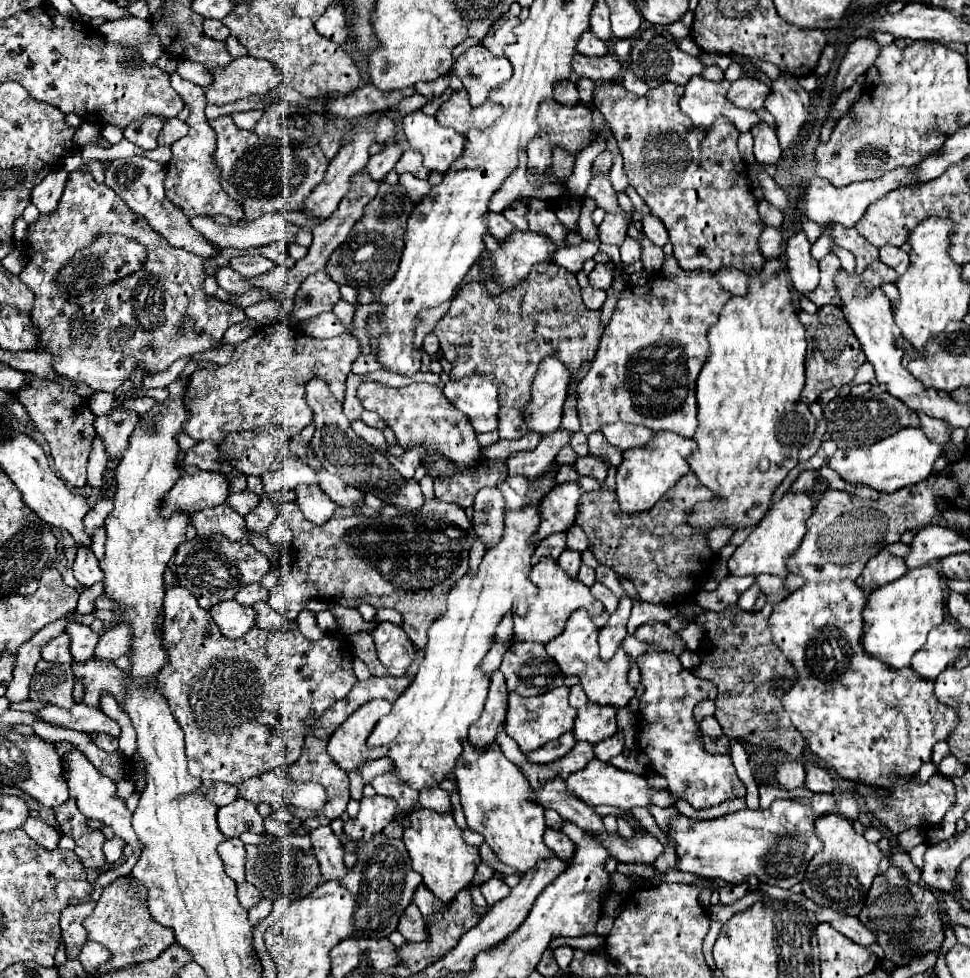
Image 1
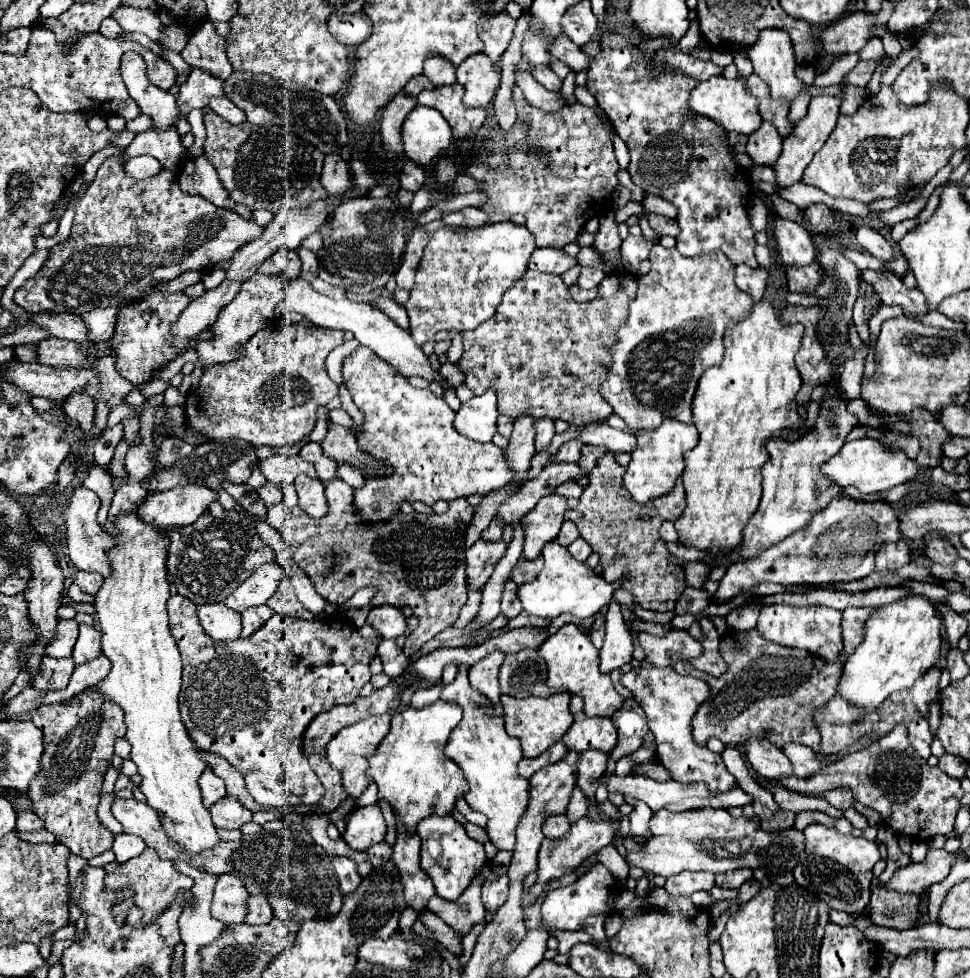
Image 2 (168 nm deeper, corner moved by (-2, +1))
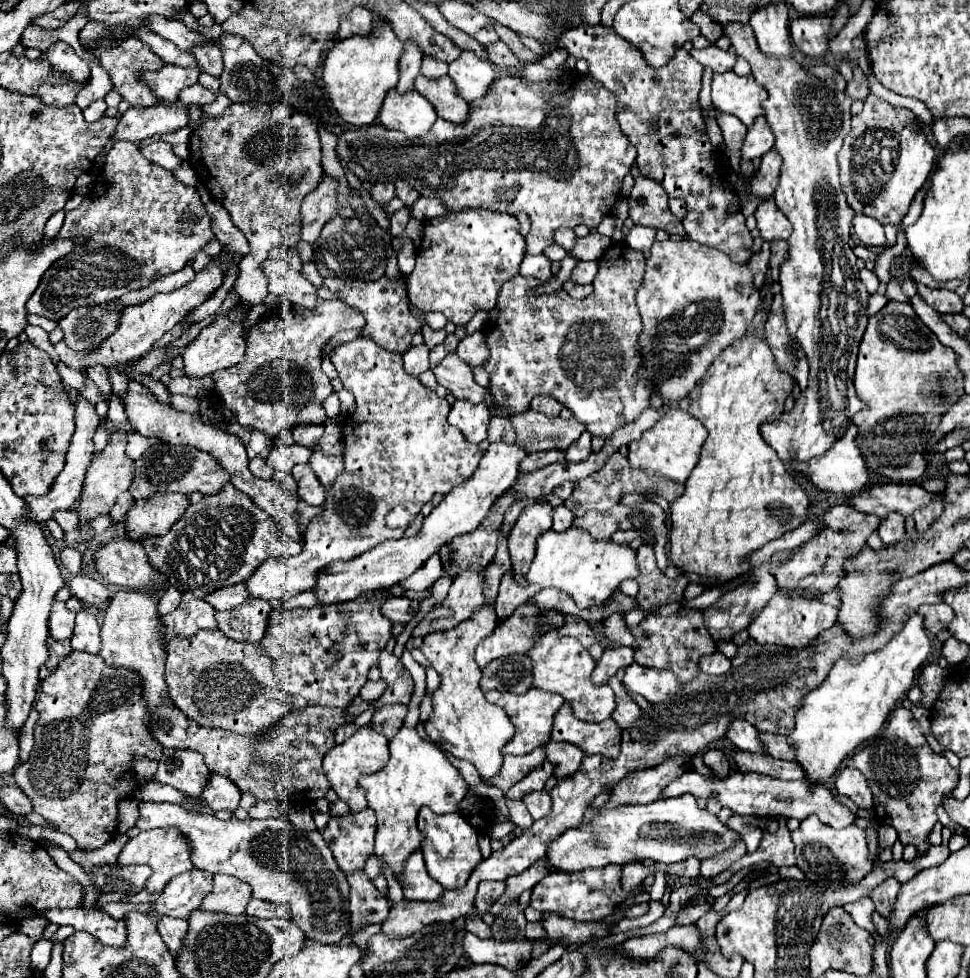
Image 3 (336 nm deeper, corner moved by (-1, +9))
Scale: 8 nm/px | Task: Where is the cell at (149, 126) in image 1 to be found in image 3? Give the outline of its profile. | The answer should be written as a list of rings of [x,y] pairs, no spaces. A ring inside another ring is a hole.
[[[167,65],[161,71],[141,71],[139,73],[139,81],[145,83],[147,87],[151,87],[151,91],[155,91],[155,95],[161,101],[175,103],[179,93],[185,87],[191,87],[193,83],[197,83],[197,71],[195,69]]]

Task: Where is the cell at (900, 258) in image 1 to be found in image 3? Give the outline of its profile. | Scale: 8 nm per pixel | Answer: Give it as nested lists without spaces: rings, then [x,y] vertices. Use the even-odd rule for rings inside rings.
[[[857,213],[853,219],[853,231],[861,239],[861,243],[865,243],[867,247],[883,247],[885,245],[883,225],[875,219],[869,219],[869,217]]]

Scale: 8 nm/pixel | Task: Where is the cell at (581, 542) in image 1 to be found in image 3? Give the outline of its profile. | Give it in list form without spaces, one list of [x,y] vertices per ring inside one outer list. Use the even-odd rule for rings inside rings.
[[[565,505],[557,507],[555,515],[553,515],[553,529],[561,533],[561,531],[567,531],[571,527],[571,523],[573,523],[573,513]]]

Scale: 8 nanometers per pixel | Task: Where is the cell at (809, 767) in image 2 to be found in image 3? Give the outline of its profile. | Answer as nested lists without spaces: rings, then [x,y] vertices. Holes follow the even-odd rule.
[[[761,733],[761,741],[767,747],[767,753],[773,755],[775,759],[785,759],[785,761],[795,761],[795,747],[787,741],[785,735],[771,735],[771,733]]]

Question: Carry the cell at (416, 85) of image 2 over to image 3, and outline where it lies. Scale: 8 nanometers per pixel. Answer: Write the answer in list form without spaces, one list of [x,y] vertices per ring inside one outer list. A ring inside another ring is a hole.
[[[423,57],[423,65],[421,65],[421,75],[425,75],[427,79],[439,79],[439,77],[447,75],[447,63],[435,61],[433,57]]]

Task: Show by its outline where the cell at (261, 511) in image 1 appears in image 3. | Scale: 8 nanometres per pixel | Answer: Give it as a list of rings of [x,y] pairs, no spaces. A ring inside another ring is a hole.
[[[259,457],[249,461],[249,469],[251,469],[253,475],[257,475],[257,477],[261,477],[265,481],[271,481],[273,479],[273,469],[263,459],[259,459]]]

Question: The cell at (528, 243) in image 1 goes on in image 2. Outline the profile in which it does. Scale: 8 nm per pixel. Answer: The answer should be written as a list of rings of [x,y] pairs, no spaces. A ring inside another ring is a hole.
[[[512,221],[486,223],[484,227],[444,225],[436,229],[424,247],[422,261],[416,269],[416,283],[406,303],[412,325],[410,333],[416,345],[434,339],[442,329],[472,331],[490,319],[504,291],[526,273],[534,249],[536,243],[530,231]]]

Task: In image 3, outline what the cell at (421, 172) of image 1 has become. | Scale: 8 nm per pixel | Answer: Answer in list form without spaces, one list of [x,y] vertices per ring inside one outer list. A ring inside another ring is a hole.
[[[405,179],[395,181],[395,187],[397,187],[397,197],[399,197],[407,207],[411,207],[411,205],[415,203],[415,199],[419,197],[419,193],[417,193]]]

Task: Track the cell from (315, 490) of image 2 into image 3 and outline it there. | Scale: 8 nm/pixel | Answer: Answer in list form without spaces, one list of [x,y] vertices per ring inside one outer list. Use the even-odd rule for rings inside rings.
[[[295,465],[293,477],[295,477],[297,487],[299,487],[299,491],[297,491],[299,499],[303,499],[305,503],[309,503],[313,507],[319,507],[325,501],[325,491],[309,465]]]

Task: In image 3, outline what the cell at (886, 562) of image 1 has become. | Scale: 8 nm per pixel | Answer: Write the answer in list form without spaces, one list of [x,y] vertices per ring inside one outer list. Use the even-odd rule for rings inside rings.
[[[889,515],[877,529],[885,545],[895,545],[905,535],[905,519],[901,515]]]

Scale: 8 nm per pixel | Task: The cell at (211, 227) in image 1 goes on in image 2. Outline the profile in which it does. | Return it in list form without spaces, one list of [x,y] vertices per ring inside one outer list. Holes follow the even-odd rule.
[[[124,151],[108,157],[98,169],[92,185],[76,205],[76,217],[72,231],[66,241],[50,249],[48,261],[42,265],[36,277],[28,279],[14,293],[14,303],[24,307],[30,315],[34,313],[78,313],[96,307],[118,307],[142,297],[158,283],[172,281],[186,271],[204,271],[212,265],[224,263],[244,243],[258,237],[262,227],[248,221],[232,211],[224,211],[200,195],[188,195],[180,189],[172,171],[162,169],[154,177],[136,181],[124,173],[126,157]]]

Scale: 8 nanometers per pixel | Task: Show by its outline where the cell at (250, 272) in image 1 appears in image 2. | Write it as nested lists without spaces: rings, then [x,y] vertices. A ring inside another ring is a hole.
[[[138,155],[128,161],[128,175],[132,175],[134,179],[144,179],[148,175],[156,175],[156,171],[160,171],[160,169],[162,169],[162,165],[156,163],[156,159],[152,159],[150,155]]]

